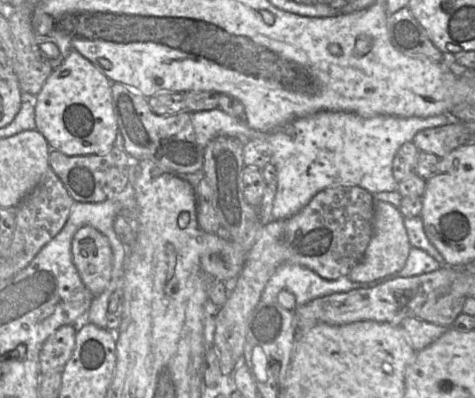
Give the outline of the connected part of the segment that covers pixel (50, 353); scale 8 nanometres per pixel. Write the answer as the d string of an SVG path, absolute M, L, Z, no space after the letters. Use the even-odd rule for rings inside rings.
M62 325L43 343L39 352L41 373L62 370L75 346L76 329L73 325Z

